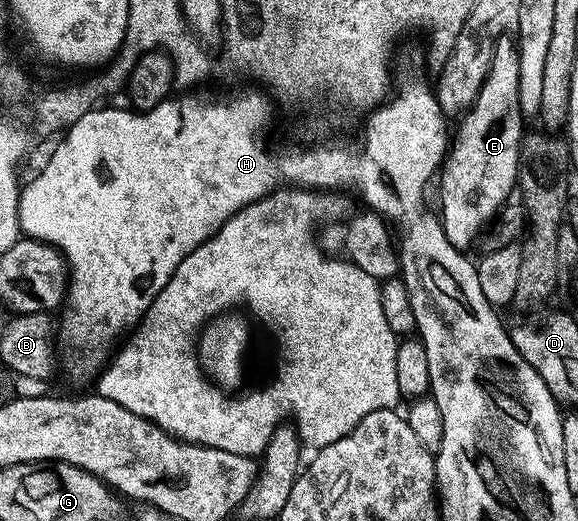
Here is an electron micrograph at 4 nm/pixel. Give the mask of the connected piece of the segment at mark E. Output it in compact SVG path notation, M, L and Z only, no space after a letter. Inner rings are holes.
M501 37L495 42L495 52L493 53L493 62L491 62L491 68L489 73L485 77L485 81L481 85L481 91L479 96L476 97L475 102L462 112L461 118L458 120L459 132L454 132L453 138L449 143L449 150L444 158L441 170L437 175L437 183L439 179L439 199L443 202L443 211L441 210L441 222L445 233L453 237L453 242L456 247L460 249L467 249L467 246L474 241L479 235L479 230L486 225L487 222L494 220L500 207L505 202L512 198L513 192L516 190L519 181L519 168L521 166L519 161L519 148L523 145L523 136L525 134L525 128L523 128L523 122L525 122L525 116L523 110L519 108L519 78L521 77L521 69L519 68L519 49L516 40L511 37Z

